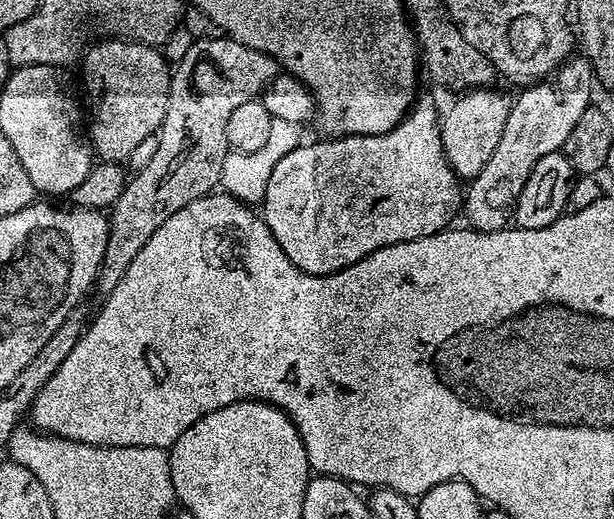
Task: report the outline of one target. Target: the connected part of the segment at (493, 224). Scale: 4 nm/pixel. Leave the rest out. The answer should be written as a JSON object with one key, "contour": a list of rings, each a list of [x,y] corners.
{"contour":[[[575,54],[568,58],[555,75],[550,77],[549,82],[540,82],[524,87],[518,97],[514,97],[511,109],[509,110],[509,122],[505,122],[505,130],[501,133],[501,142],[497,142],[497,150],[485,165],[485,170],[477,174],[477,178],[470,181],[465,188],[465,199],[462,211],[467,212],[466,223],[474,228],[476,232],[496,232],[508,227],[512,223],[515,214],[515,202],[518,200],[521,190],[525,190],[525,182],[529,182],[529,174],[545,154],[553,154],[560,151],[563,144],[573,134],[573,126],[577,126],[581,114],[592,107],[591,87],[596,87],[595,74],[591,70],[591,63],[582,54]]]}

